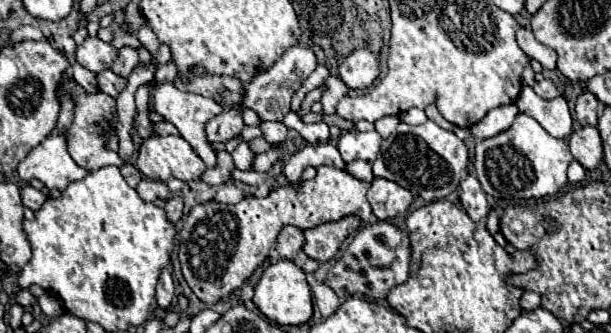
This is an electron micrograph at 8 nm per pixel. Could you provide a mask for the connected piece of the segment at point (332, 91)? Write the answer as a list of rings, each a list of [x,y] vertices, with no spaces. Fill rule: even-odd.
[[[329,75],[323,85],[325,85],[325,91],[323,91],[319,103],[323,105],[323,113],[325,113],[325,115],[331,115],[331,113],[335,113],[337,101],[339,101],[343,95],[347,95],[349,89],[347,89],[347,85],[345,85],[339,77],[335,77],[335,75]]]

